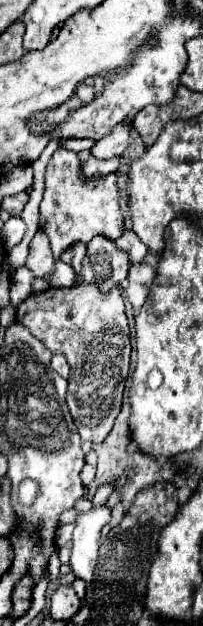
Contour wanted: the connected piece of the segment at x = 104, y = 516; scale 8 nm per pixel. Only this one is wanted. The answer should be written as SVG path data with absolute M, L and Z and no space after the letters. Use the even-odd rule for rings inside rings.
M106 504L92 506L86 514L78 514L72 532L72 560L70 570L84 582L92 582L98 548L100 530L110 522L110 508Z

